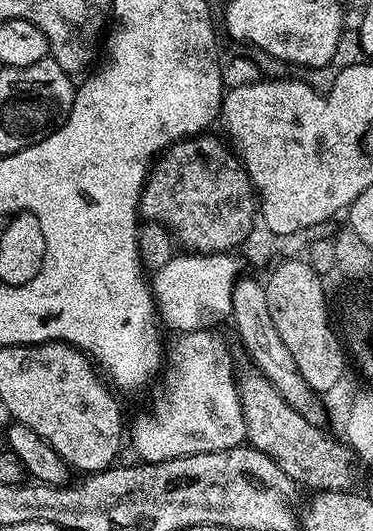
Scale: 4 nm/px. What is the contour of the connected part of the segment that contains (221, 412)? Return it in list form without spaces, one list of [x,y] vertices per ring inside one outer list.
[[[210,329],[192,330],[178,335],[175,347],[171,350],[171,359],[167,362],[167,375],[163,378],[163,391],[159,394],[159,399],[155,402],[151,414],[143,414],[135,422],[135,427],[130,427],[129,442],[135,445],[135,450],[140,454],[143,462],[164,462],[174,458],[184,458],[190,454],[204,454],[205,452],[217,452],[218,450],[228,450],[234,446],[240,445],[247,437],[245,420],[243,419],[243,403],[241,401],[240,391],[237,389],[237,382],[231,379],[231,362],[227,359],[227,346],[215,334],[210,334]]]

